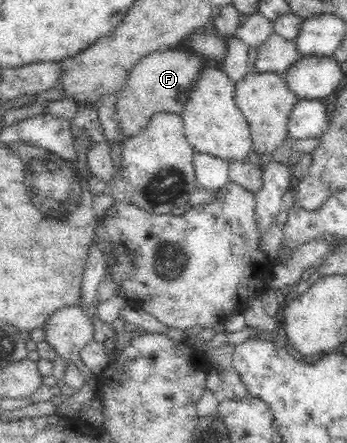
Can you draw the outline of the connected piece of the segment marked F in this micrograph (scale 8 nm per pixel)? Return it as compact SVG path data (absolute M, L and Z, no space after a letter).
M187 47L156 51L140 59L130 71L126 82L118 92L116 100L116 121L126 136L140 133L156 113L168 112L180 115L196 76L202 68L211 65L208 58L200 53L192 54Z

